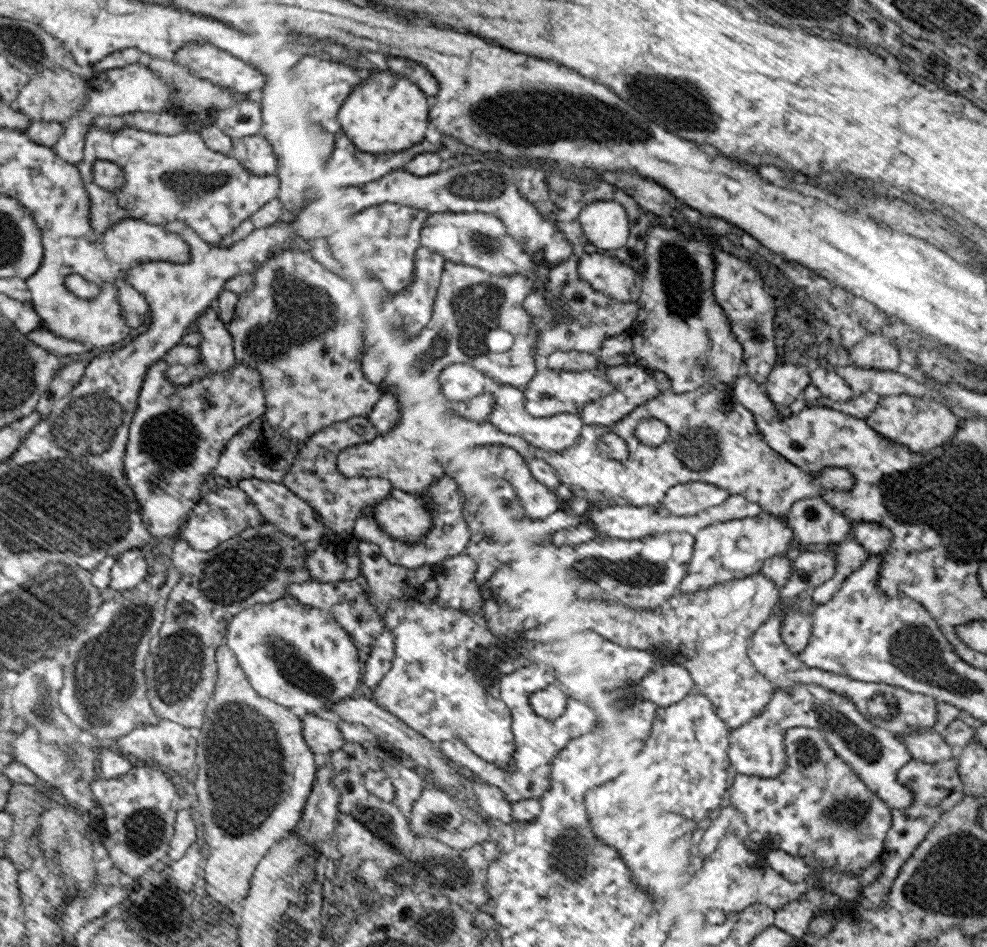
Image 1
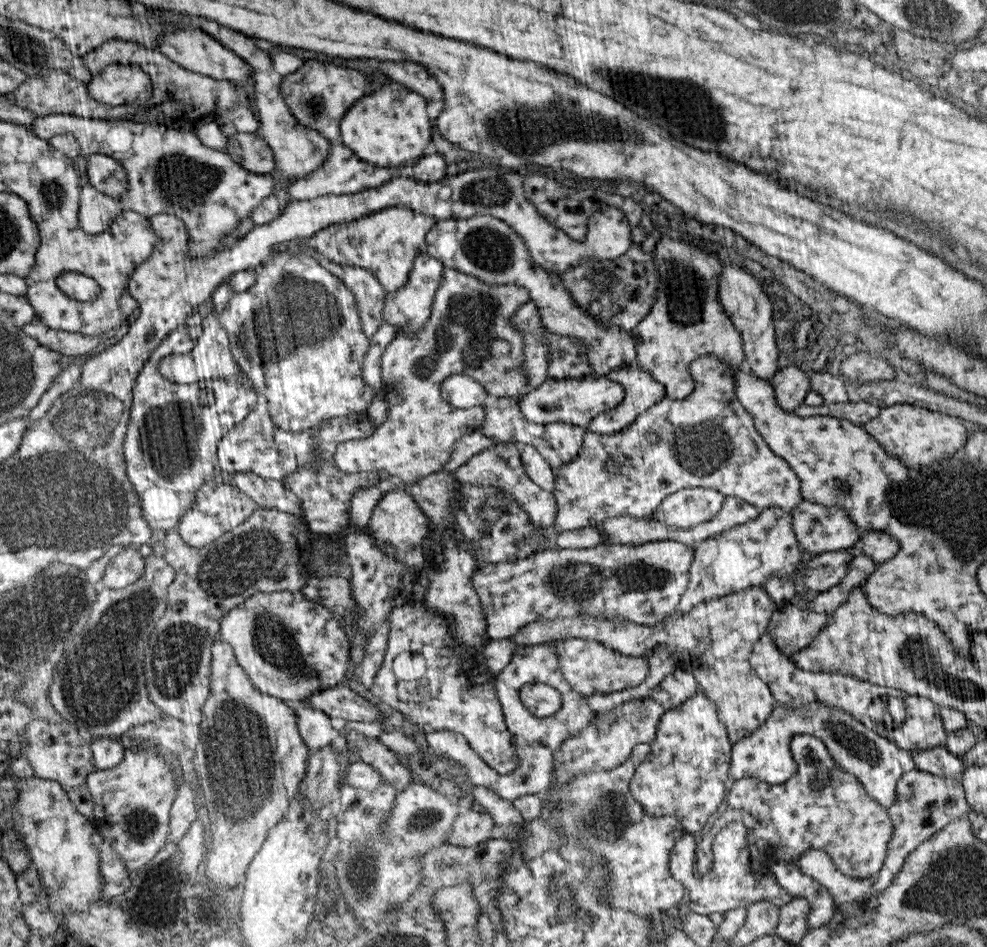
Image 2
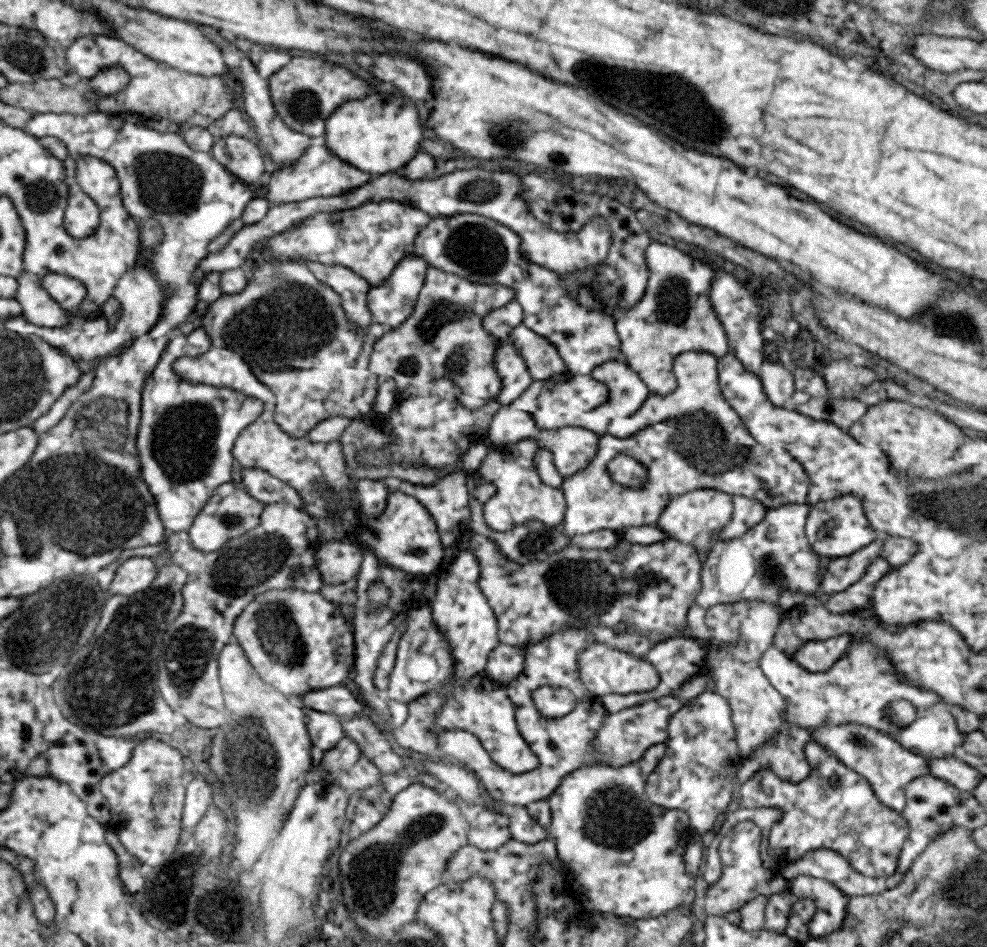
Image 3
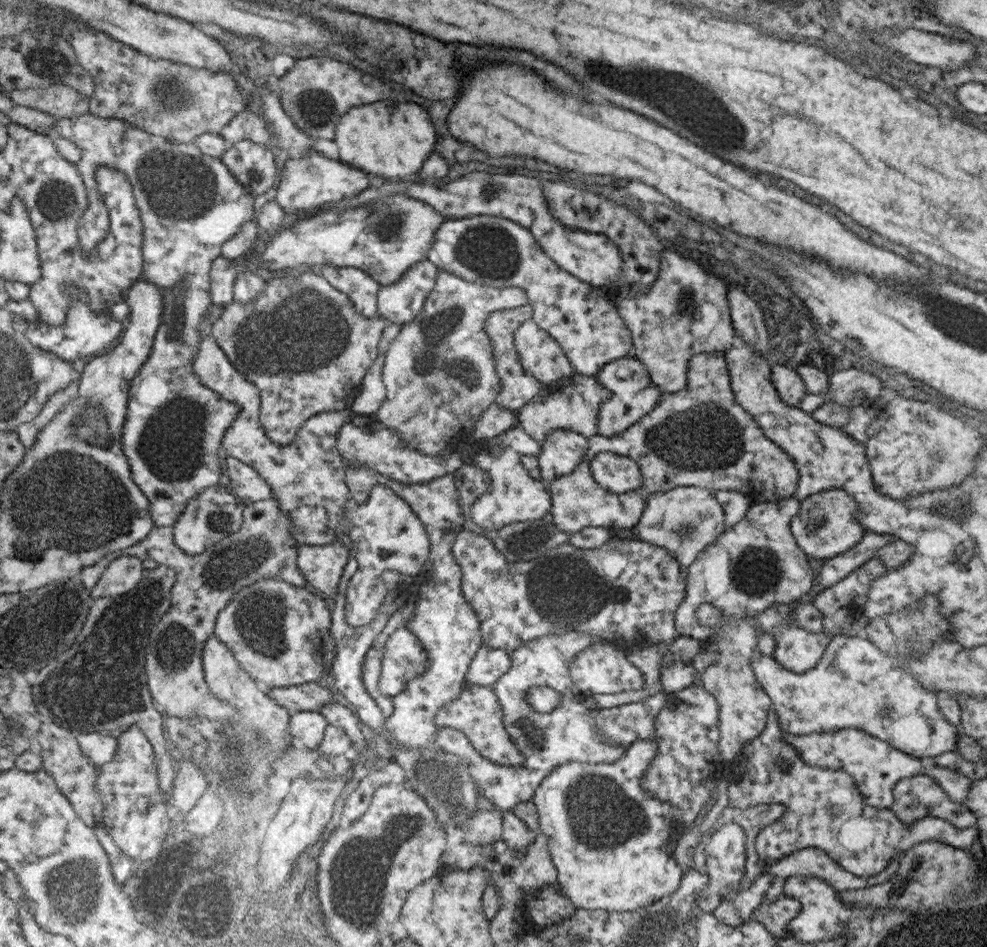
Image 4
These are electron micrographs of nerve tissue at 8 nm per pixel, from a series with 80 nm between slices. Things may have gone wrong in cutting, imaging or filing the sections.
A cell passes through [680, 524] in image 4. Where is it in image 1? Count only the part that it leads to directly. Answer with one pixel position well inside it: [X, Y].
[688, 499]

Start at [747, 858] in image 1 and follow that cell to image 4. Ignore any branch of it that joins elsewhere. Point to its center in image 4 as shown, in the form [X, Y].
[724, 854]

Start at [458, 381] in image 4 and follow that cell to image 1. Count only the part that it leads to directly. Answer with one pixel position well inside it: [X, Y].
[413, 456]

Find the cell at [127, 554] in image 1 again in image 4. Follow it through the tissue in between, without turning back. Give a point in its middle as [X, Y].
[124, 574]

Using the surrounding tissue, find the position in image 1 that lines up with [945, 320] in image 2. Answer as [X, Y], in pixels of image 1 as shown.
[942, 314]

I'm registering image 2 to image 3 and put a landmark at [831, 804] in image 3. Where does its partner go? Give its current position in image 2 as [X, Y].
[819, 802]

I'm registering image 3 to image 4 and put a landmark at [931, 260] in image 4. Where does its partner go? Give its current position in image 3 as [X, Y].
[919, 258]

